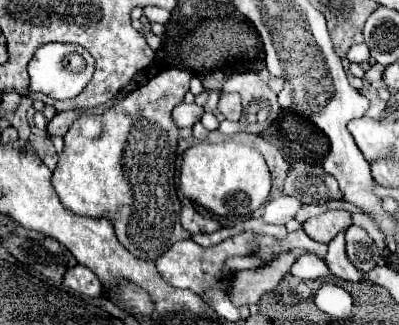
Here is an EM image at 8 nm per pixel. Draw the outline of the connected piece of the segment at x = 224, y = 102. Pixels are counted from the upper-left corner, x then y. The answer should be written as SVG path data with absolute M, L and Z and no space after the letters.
M221 94L219 98L219 112L227 120L239 120L241 118L241 96L239 94Z

